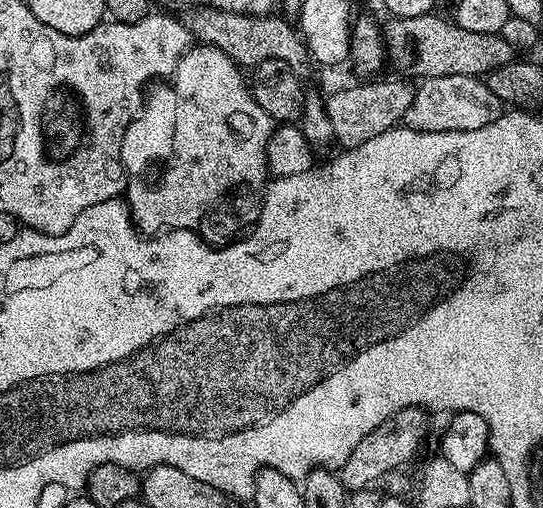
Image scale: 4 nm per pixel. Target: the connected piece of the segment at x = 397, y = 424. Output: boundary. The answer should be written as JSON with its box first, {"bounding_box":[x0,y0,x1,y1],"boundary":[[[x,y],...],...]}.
{"bounding_box":[338,406,429,492],"boundary":[[[407,406],[394,416],[382,420],[382,424],[378,424],[378,428],[370,432],[370,436],[362,436],[358,444],[352,447],[346,464],[338,471],[345,491],[355,492],[375,487],[377,485],[375,482],[379,478],[384,478],[391,470],[406,465],[415,456],[424,437],[428,434],[427,417],[429,418],[429,415],[421,407]]]}

